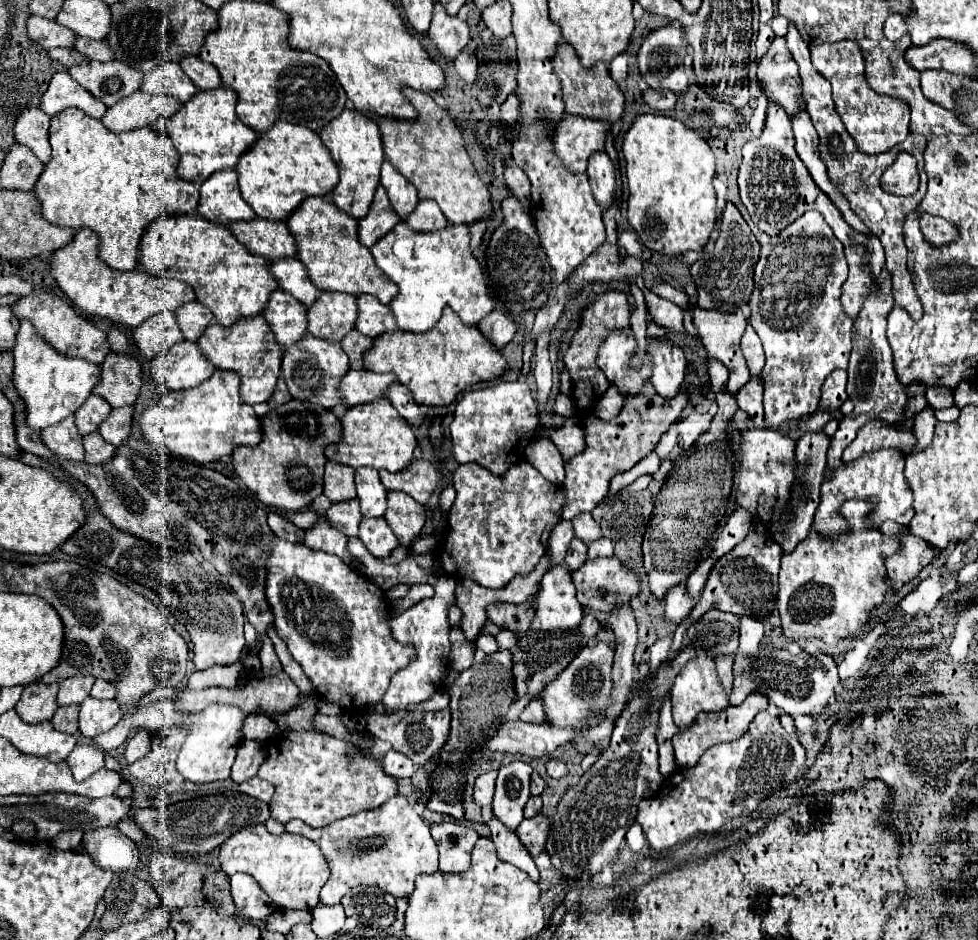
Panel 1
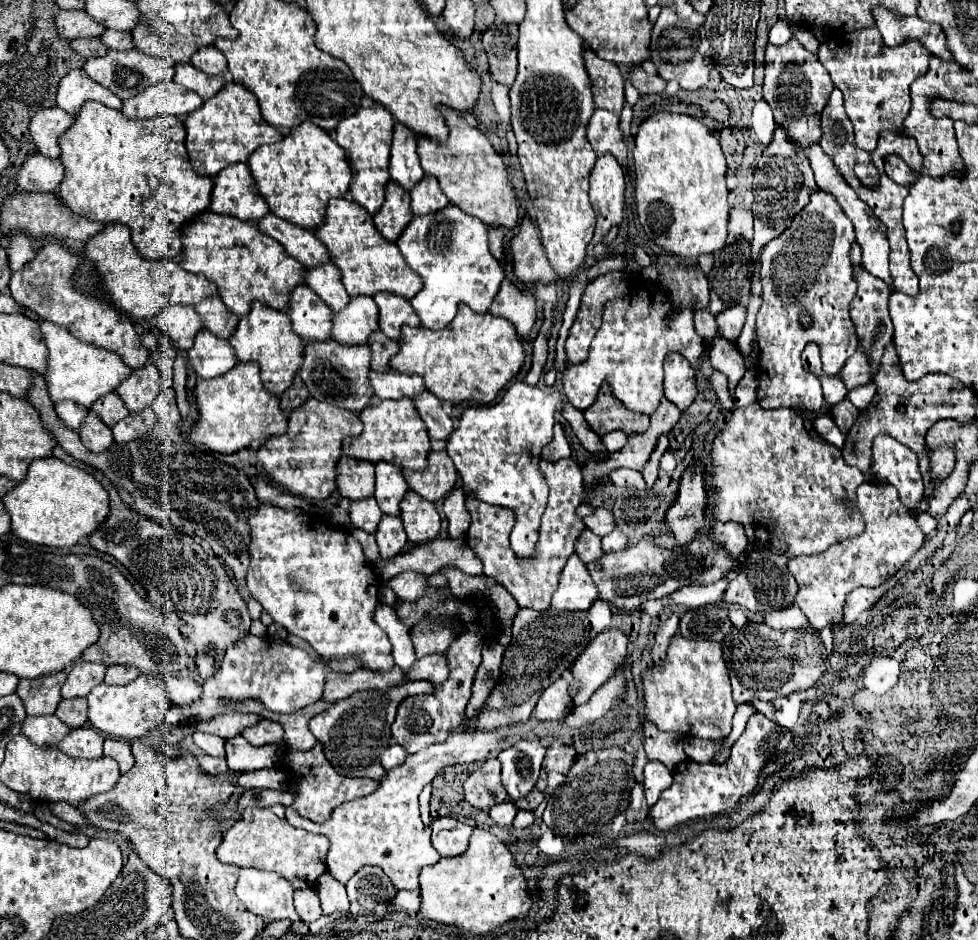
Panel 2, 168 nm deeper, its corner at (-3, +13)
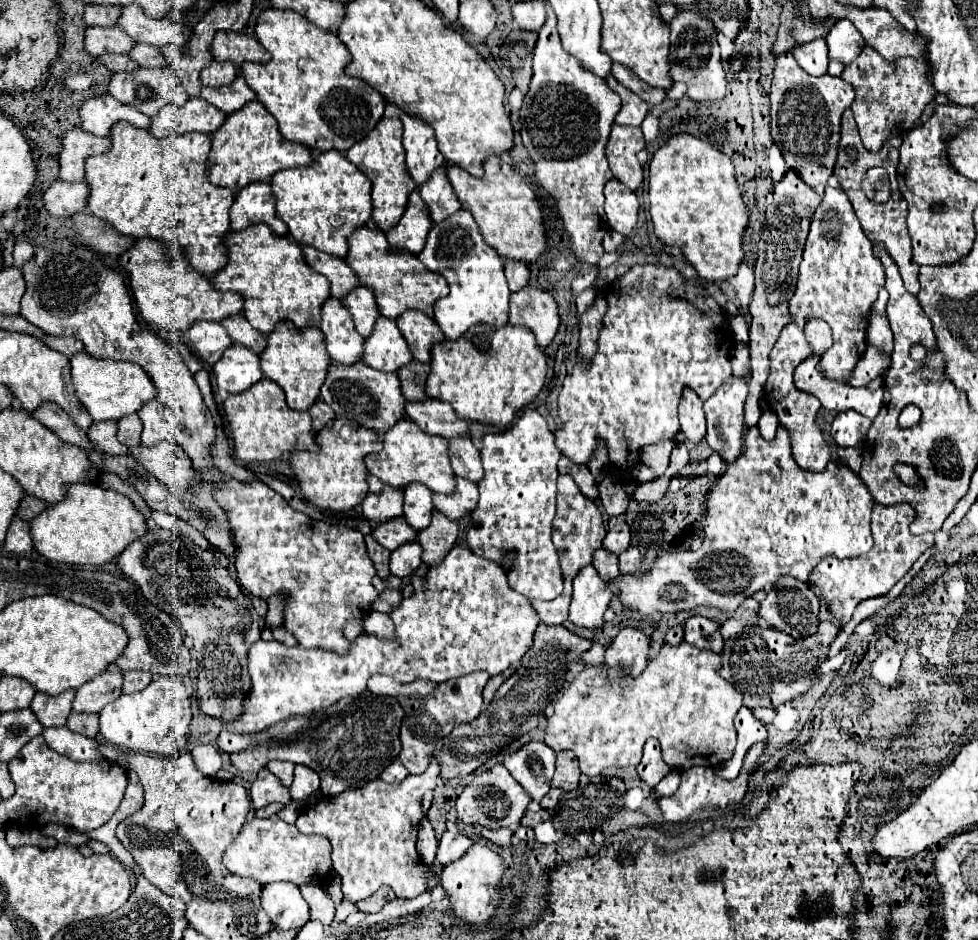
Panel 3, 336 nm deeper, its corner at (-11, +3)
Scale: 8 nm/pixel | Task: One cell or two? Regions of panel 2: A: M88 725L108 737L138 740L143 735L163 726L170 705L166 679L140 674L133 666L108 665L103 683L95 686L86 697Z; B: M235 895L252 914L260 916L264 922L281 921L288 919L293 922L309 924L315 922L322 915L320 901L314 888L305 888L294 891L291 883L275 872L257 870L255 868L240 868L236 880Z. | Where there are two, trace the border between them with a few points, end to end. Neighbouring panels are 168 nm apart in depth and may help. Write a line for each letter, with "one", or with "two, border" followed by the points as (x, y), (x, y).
A: two, border (140, 674), (132, 681), (123, 684), (103, 683)
B: two, border (294, 891), (294, 910), (300, 921)

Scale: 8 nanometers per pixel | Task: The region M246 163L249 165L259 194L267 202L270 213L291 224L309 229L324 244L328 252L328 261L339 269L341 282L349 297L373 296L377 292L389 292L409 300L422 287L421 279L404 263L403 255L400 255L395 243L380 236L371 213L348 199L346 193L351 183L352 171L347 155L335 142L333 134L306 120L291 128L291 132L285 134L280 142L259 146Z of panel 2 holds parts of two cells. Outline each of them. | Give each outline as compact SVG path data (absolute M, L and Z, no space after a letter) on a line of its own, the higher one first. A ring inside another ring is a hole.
M310 120L291 128L280 142L259 146L246 163L270 213L310 231L324 220L324 209L330 198L347 196L352 178L347 155L333 134Z
M347 196L327 201L324 220L312 232L327 249L328 261L339 269L341 282L349 297L389 292L409 300L422 287L421 279L404 263L395 243L380 236L371 213Z

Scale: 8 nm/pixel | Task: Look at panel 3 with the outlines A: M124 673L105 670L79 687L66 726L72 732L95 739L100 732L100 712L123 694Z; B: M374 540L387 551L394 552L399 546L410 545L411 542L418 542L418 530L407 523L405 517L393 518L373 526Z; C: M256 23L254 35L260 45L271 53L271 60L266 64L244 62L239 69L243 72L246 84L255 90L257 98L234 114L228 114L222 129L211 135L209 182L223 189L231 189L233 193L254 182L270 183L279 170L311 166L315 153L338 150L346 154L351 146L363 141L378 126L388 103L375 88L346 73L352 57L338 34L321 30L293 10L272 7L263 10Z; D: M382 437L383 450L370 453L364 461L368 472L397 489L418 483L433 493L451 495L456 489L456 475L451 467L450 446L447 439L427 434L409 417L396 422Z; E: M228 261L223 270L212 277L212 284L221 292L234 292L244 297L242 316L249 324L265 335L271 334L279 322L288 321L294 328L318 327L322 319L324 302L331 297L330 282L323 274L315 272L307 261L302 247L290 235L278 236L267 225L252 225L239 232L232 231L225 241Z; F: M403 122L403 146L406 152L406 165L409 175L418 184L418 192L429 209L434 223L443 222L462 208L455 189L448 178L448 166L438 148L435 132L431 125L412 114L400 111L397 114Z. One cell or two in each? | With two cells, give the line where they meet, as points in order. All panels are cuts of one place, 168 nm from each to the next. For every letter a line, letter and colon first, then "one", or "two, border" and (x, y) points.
A: two, border (72, 711), (86, 712), (99, 713)
B: one
C: two, border (256, 99), (276, 122), (279, 132), (284, 137), (291, 141), (302, 143), (315, 152)
D: one
E: one
F: two, border (446, 164), (439, 165), (418, 185)

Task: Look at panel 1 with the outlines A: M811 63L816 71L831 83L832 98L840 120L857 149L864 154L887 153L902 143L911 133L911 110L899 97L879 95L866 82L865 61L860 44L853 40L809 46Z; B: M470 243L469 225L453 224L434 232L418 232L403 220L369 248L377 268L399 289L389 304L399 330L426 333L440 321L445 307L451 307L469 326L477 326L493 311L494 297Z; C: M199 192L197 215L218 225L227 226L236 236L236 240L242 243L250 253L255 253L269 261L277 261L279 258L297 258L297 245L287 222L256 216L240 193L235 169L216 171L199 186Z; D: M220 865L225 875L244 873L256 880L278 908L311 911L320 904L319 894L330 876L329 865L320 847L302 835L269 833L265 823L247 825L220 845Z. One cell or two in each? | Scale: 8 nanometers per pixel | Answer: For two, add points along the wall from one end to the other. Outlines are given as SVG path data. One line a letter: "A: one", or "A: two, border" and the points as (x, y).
A: one
B: one
C: two, border (257, 216), (249, 220), (235, 220), (226, 225)
D: one

